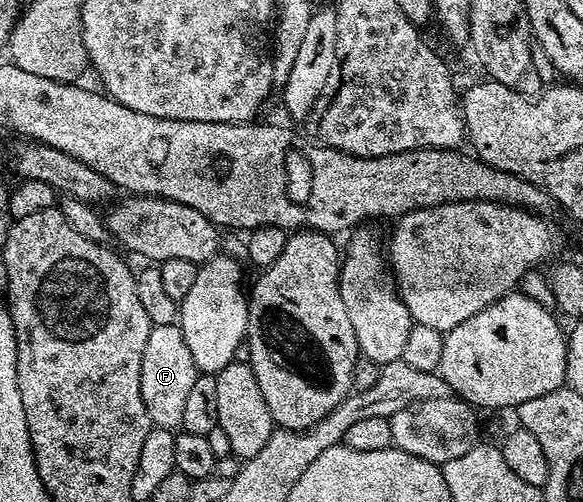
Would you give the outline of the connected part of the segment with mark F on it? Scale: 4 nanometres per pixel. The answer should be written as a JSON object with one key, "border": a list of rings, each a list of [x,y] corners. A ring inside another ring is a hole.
{"border":[[[178,325],[152,326],[149,341],[145,341],[145,357],[141,361],[141,401],[145,401],[145,409],[154,426],[168,429],[180,426],[185,396],[193,386],[196,374],[193,353],[189,353],[189,345],[185,345],[183,331]]]}

